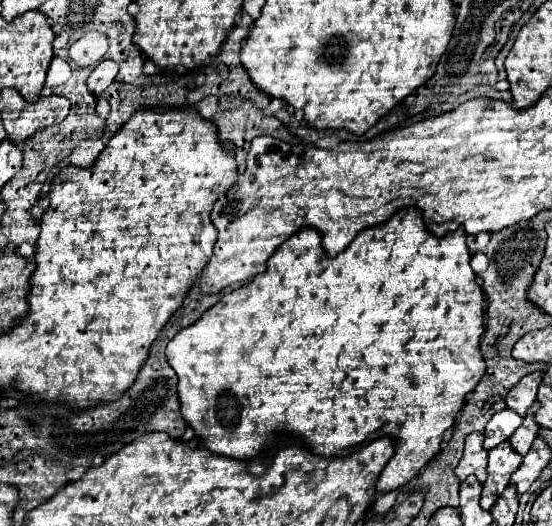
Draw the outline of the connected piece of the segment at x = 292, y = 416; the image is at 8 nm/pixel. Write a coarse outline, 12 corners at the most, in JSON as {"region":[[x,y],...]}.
{"region":[[300,229],[166,347],[222,457],[440,453],[486,373],[466,233]]}

